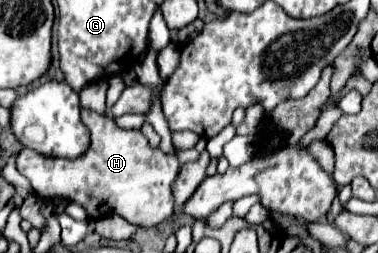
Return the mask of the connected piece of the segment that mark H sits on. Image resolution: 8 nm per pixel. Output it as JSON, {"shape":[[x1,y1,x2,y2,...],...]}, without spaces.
{"shape":[[81,109,81,121,91,131,91,145,77,159,53,159,21,149,17,171,31,181,33,189,45,199,61,197,83,205,91,219,117,213,133,225,153,227,171,217,175,211,171,187,180,170,179,159,151,147,141,131,117,127,113,117]]}

